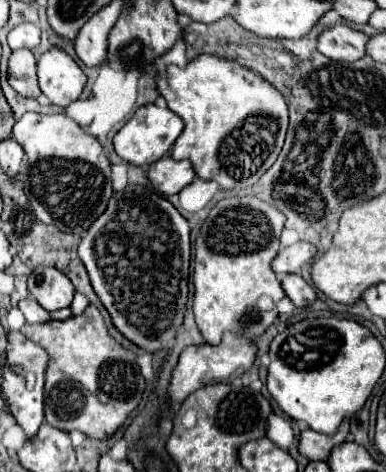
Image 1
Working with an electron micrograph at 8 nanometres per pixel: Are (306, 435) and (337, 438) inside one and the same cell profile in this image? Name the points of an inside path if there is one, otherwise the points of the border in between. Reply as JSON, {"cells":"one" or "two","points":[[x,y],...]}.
{"cells":"one","points":[[322,439]]}

